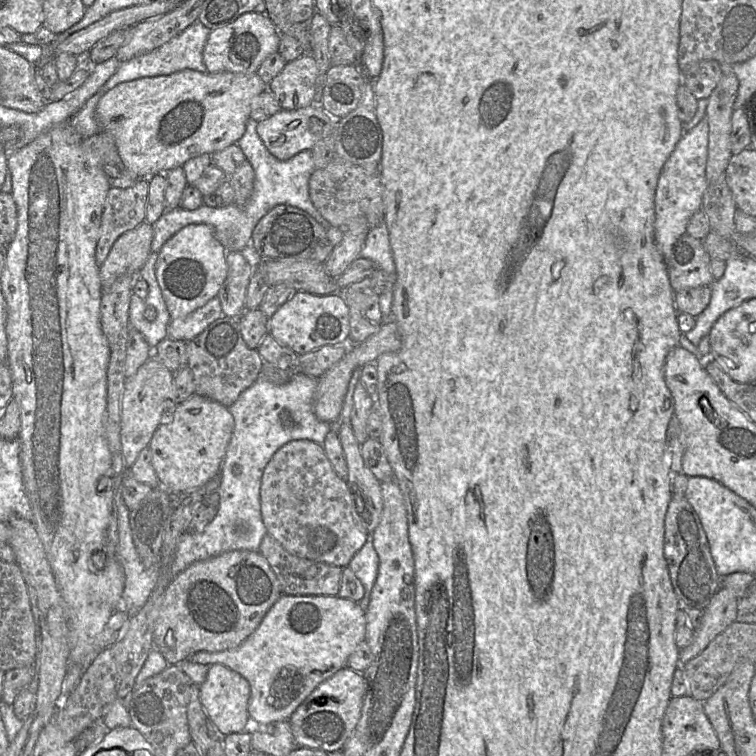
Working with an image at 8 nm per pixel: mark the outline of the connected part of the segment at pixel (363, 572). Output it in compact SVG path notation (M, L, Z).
M368 532L366 542L355 553L347 566L363 584L364 596L358 603L365 612L370 602L371 591L377 578L379 567L379 557L374 549L372 533Z

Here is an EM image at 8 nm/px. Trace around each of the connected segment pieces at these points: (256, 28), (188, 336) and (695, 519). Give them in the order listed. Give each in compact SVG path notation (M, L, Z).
M247 12L227 26L210 30L203 49L203 62L209 73L256 73L261 63L278 51L280 33L266 13Z
M216 296L187 316L171 320L168 335L175 340L189 341L221 316L223 316L221 303Z
M672 496L668 505L664 523L664 556L680 608L704 610L722 587L722 577L716 571L699 517L683 496Z

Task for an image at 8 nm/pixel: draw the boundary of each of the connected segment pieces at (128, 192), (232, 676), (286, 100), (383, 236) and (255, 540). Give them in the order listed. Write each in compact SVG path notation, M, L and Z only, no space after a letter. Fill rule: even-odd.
M139 179L127 188L110 187L101 218L96 246L96 263L101 266L115 241L145 221L148 201L148 179Z
M219 663L210 665L205 681L199 685L199 696L205 712L221 736L242 732L251 725L248 712L250 685L236 671Z
M311 53L285 64L282 71L268 84L268 90L276 97L282 110L297 110L312 105L316 89L318 68Z
M384 221L369 230L359 257L371 260L377 269L388 274L395 273L395 264L389 242L389 233Z
M355 368L352 372L341 413L332 423L319 420L313 411L313 398L319 378L302 373L294 373L291 379L282 385L272 384L259 375L256 381L227 407L233 416L234 429L219 474L218 511L201 533L185 532L179 537L170 565L171 580L197 561L229 551L259 551L261 541L267 533L260 506L261 478L267 463L280 447L290 441L306 439L322 445L329 431L337 431L343 423L350 423L353 393L360 372L361 368ZM283 409L290 413L293 421L291 430L282 425L280 412ZM235 465L240 468L238 475L232 472Z

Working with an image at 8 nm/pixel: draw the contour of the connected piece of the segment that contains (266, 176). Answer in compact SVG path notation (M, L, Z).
M249 118L243 136L235 143L243 152L246 160L251 164L254 173L254 185L251 196L243 206L235 203L222 208L212 208L201 205L195 210L185 210L181 207L166 209L161 217L153 223L152 252L159 253L162 246L179 230L190 224L206 224L213 229L215 238L227 252L249 253L251 249L252 232L259 220L277 205L289 205L299 208L326 230L329 223L314 207L309 196L309 179L315 170L311 150L303 150L292 158L281 161L275 158L265 147L257 134L257 121Z

